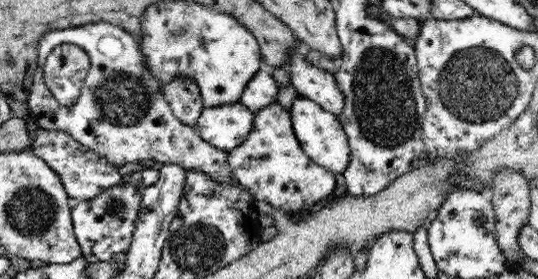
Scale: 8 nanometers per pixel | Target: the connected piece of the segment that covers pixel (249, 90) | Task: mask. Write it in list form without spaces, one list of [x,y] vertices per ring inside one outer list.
[[[259,70],[244,88],[240,102],[248,111],[256,114],[270,107],[272,102],[277,102],[279,89],[271,74]]]

